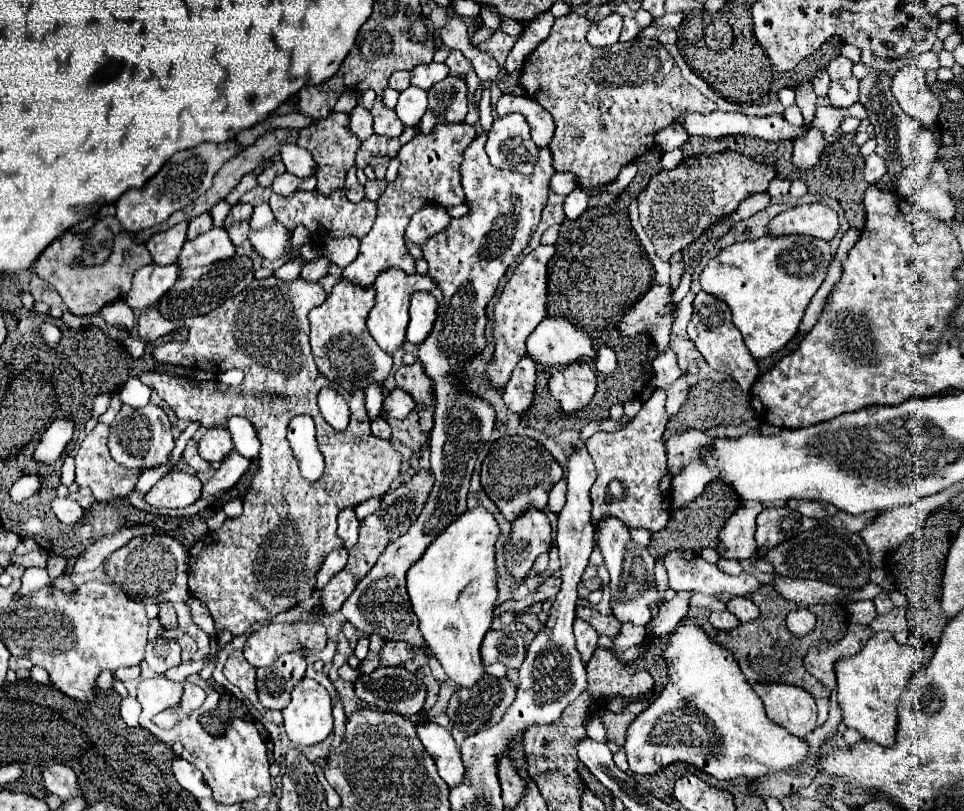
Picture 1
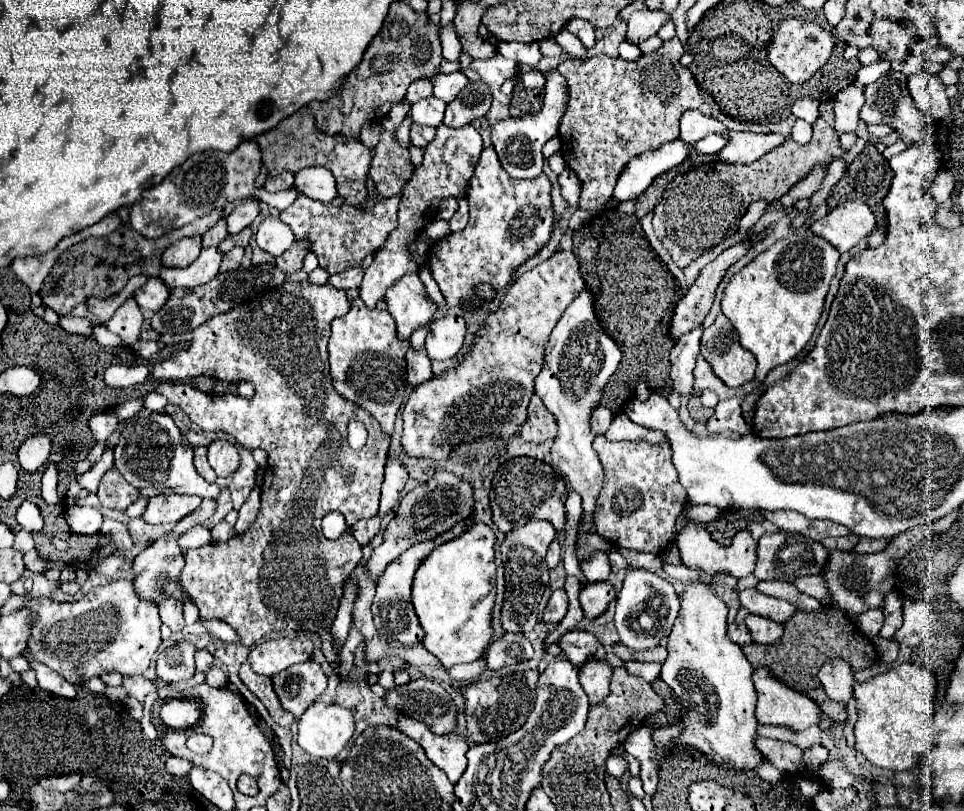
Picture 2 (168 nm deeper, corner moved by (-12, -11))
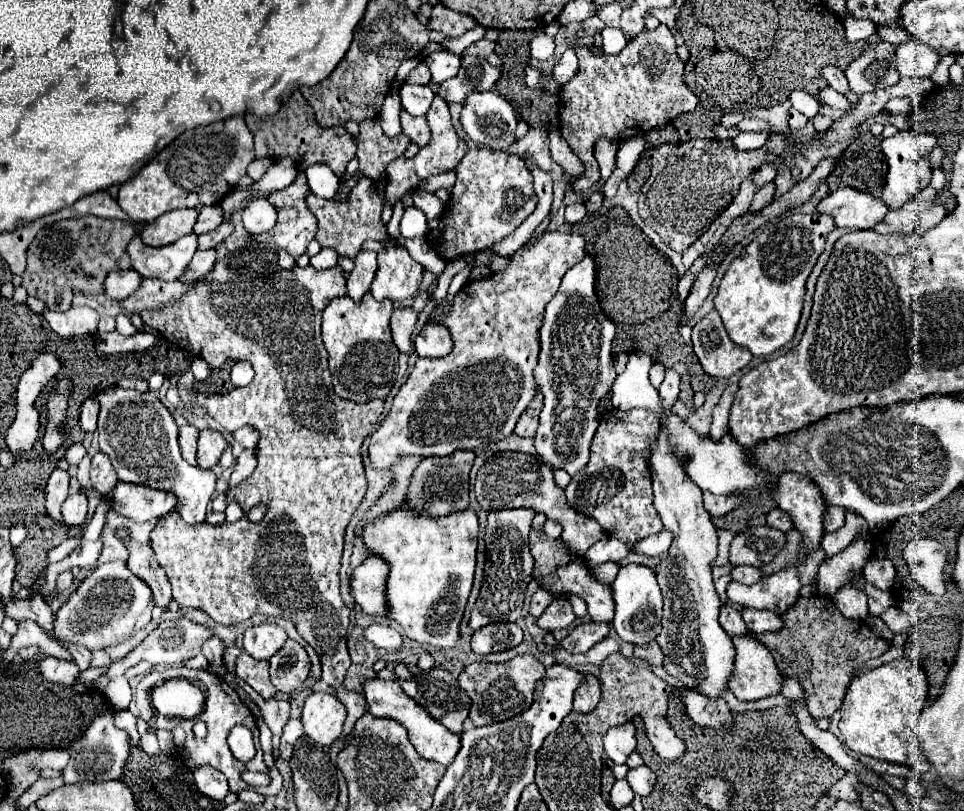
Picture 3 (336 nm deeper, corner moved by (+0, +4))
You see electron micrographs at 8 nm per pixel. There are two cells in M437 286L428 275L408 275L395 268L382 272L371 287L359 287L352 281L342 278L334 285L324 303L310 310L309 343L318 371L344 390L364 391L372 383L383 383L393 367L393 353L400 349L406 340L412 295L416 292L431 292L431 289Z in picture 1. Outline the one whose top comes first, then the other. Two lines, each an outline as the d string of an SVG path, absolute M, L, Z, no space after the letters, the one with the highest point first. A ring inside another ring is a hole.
M390 268L376 278L373 286L376 291L376 305L368 316L367 329L382 351L393 355L406 340L412 295L416 292L431 292L431 289L437 288L438 285L428 275L418 273L408 275L400 269Z
M341 279L322 305L309 314L309 343L318 371L344 390L365 390L372 383L383 383L392 369L392 356L376 344L367 329L371 309L376 305L374 286L359 287Z

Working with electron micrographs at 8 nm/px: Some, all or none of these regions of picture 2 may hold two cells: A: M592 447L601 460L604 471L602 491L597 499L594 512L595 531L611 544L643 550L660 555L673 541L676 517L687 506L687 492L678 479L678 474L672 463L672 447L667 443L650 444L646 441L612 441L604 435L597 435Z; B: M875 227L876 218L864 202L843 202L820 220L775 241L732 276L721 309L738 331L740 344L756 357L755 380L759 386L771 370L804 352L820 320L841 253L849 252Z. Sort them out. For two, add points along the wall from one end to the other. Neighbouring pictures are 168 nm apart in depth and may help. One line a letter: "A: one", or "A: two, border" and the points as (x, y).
A: one
B: two, border (805, 228), (825, 239), (837, 251), (841, 252)

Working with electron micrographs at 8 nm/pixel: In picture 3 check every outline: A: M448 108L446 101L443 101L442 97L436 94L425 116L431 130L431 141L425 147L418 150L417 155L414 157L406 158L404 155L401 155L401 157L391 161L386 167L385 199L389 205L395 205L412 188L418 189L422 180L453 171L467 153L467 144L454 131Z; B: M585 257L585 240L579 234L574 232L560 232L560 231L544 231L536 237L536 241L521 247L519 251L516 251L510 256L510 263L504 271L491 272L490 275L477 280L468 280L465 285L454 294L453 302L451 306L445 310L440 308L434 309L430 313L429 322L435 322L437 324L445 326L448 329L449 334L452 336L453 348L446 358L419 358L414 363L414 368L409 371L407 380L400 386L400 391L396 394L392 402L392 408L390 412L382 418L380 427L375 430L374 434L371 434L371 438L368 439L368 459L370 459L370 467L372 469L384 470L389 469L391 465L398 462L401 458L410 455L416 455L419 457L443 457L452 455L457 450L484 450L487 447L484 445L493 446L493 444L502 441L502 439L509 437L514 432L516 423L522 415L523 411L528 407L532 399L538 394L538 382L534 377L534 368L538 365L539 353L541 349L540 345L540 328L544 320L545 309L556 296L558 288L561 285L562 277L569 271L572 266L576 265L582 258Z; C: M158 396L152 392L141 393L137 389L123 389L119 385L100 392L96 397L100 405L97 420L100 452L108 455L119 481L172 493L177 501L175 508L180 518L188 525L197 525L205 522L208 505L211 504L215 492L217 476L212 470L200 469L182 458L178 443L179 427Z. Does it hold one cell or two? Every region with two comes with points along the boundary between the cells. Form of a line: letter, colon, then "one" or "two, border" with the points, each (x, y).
A: one
B: one
C: one

